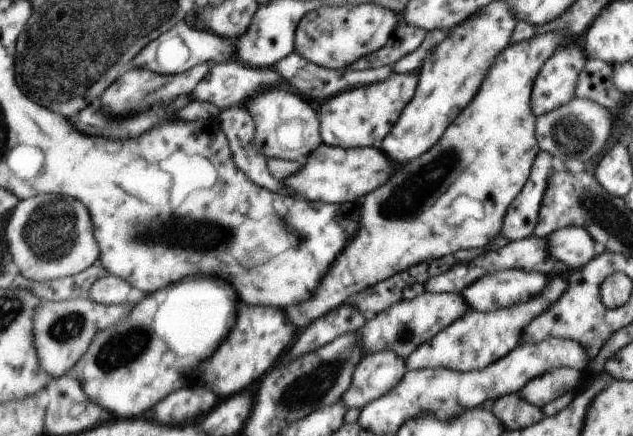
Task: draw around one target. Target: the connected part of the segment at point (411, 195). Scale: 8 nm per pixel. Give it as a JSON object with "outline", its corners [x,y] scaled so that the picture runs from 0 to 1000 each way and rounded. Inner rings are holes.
{"outline":[[[878,69],[837,83],[815,101],[799,101],[799,115],[790,119],[790,138],[784,138],[784,156],[771,156],[771,174],[765,174],[757,200],[758,220],[752,220],[752,229],[744,232],[746,248],[700,305],[701,321],[649,372],[622,383],[616,413],[573,452],[566,541],[547,550],[543,578],[531,587],[531,606],[518,615],[518,633],[506,642],[506,661],[496,665],[490,688],[449,706],[449,725],[455,725],[464,748],[480,752],[483,739],[488,743],[490,734],[550,693],[556,674],[591,656],[626,624],[676,596],[711,589],[722,573],[768,567],[790,534],[799,477],[831,420],[840,372],[853,349],[852,330],[847,330],[845,268],[837,248],[844,179],[856,147],[877,124],[878,110],[899,99],[894,83],[894,73]]]}

